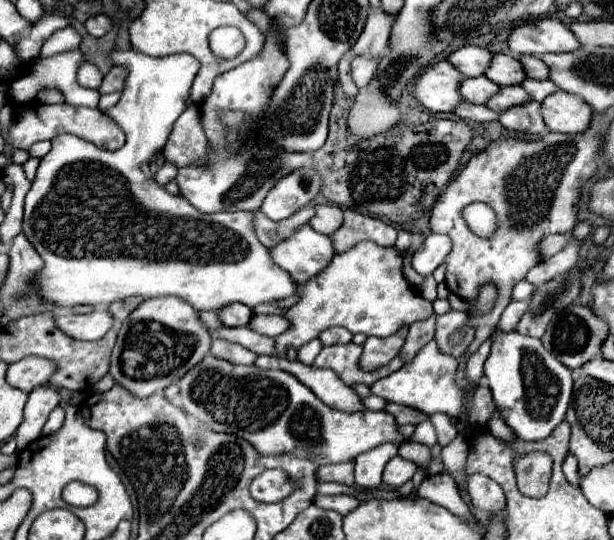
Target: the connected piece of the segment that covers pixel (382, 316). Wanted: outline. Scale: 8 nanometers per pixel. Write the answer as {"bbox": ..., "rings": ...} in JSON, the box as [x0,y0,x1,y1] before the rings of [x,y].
{"bbox":[275,241,433,355],"rings":[[[361,241],[345,253],[337,253],[331,259],[331,263],[323,269],[323,273],[315,275],[313,279],[305,283],[297,283],[297,295],[299,295],[299,301],[293,307],[289,307],[283,315],[289,321],[289,329],[283,331],[279,337],[275,337],[275,349],[279,355],[285,355],[289,345],[299,349],[303,343],[315,339],[323,329],[333,325],[341,325],[349,329],[351,333],[391,337],[399,329],[409,327],[415,321],[429,319],[433,315],[431,301],[423,299],[419,291],[407,283],[403,275],[403,255],[395,247],[381,247],[373,241]]]}

